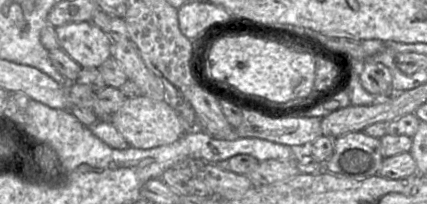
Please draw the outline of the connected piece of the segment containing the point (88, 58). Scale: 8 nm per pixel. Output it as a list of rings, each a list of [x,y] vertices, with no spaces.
[[[71,22],[56,27],[59,46],[82,68],[99,68],[112,57],[112,41],[90,22]]]

